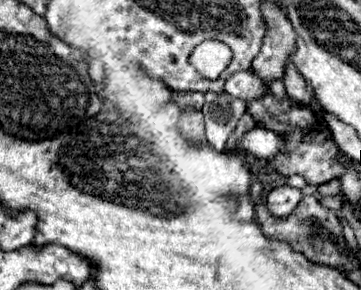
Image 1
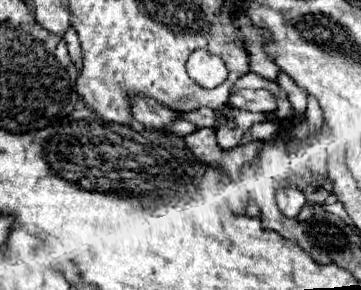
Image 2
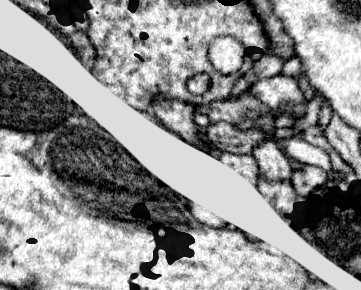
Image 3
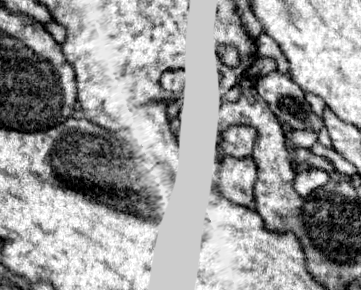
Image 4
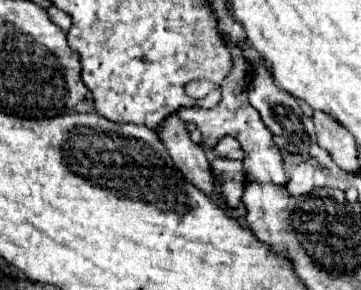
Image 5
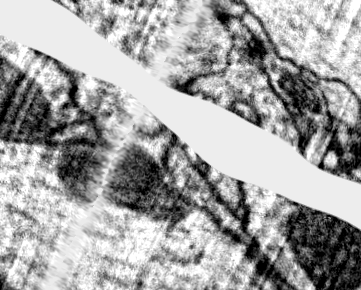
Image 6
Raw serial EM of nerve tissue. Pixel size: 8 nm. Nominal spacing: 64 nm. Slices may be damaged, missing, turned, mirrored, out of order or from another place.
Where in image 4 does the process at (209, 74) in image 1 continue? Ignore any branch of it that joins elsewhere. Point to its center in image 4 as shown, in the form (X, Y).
(230, 56)

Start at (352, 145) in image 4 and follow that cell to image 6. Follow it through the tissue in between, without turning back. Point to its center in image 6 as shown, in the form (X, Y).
(343, 104)

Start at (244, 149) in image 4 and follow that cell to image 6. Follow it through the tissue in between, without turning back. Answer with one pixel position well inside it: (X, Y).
(248, 113)

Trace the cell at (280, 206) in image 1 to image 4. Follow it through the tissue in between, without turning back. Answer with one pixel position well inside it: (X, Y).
(306, 182)

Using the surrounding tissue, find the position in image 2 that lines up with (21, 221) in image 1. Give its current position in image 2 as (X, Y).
(6, 216)

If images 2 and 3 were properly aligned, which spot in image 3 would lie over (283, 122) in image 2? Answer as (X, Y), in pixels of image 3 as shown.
(294, 115)

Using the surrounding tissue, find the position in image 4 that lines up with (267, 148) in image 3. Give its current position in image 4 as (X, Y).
(268, 153)

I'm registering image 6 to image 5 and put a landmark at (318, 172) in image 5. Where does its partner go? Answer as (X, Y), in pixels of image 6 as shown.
(328, 149)

